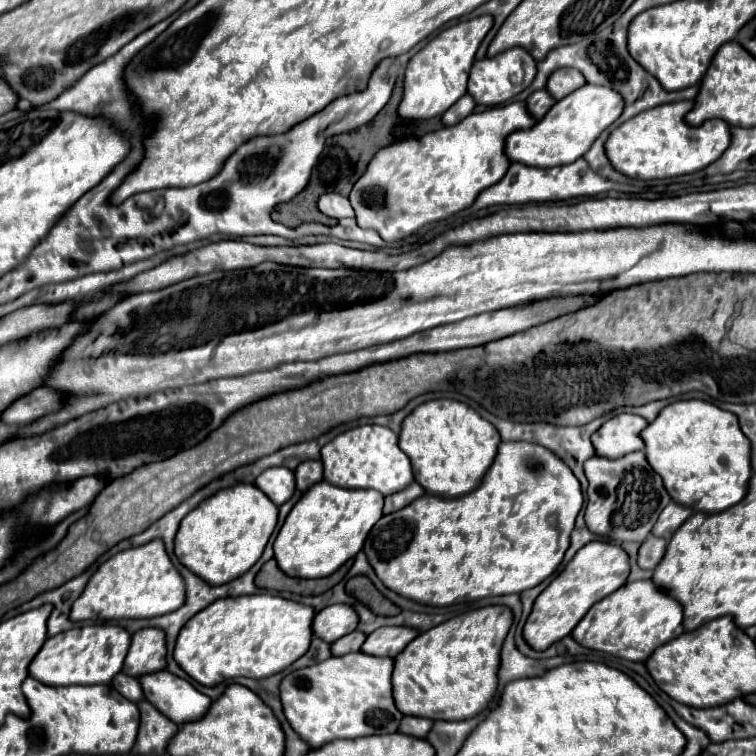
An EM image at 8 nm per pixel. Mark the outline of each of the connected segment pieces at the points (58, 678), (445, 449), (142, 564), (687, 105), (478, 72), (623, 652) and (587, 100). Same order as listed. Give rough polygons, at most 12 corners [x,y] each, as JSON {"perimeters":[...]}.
{"perimeters":[[[89,625],[45,641],[29,675],[109,685],[131,635]],[[455,399],[419,405],[399,447],[437,497],[481,485],[497,429]],[[163,539],[107,559],[71,621],[179,609],[185,583]],[[693,101],[619,125],[605,149],[637,179],[701,171],[729,147],[729,125],[685,121]],[[523,47],[475,61],[467,93],[499,105],[535,79]],[[651,579],[595,603],[571,635],[647,661],[683,633],[681,603]],[[587,83],[505,153],[533,167],[573,163],[623,113],[615,89]]]}

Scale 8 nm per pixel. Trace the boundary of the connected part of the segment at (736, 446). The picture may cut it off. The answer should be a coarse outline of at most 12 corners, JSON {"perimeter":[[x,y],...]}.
{"perimeter":[[669,403],[641,437],[675,503],[719,513],[747,495],[737,415]]}

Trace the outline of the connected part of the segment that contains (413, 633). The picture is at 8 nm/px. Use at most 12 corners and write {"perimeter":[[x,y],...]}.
{"perimeter":[[379,627],[361,651],[397,657],[417,635],[413,627]]}

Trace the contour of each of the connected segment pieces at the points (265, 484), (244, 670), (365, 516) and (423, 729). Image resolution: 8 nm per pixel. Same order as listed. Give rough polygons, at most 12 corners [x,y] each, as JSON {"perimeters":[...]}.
{"perimeters":[[[265,469],[255,485],[283,505],[295,493],[295,473]],[[273,595],[191,617],[175,661],[197,683],[265,679],[311,645],[315,611]],[[313,485],[273,543],[289,577],[353,559],[383,495]],[[405,717],[399,733],[425,737],[431,719]]]}

